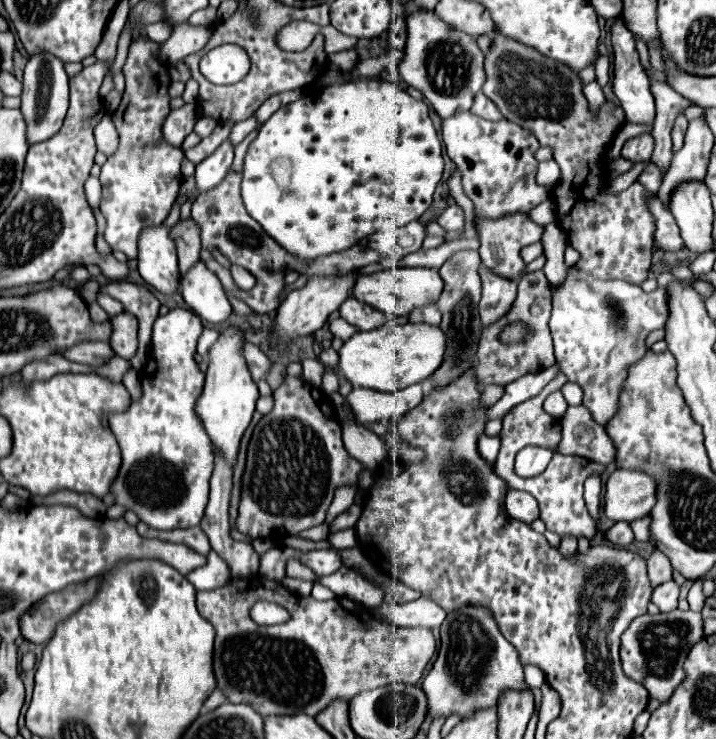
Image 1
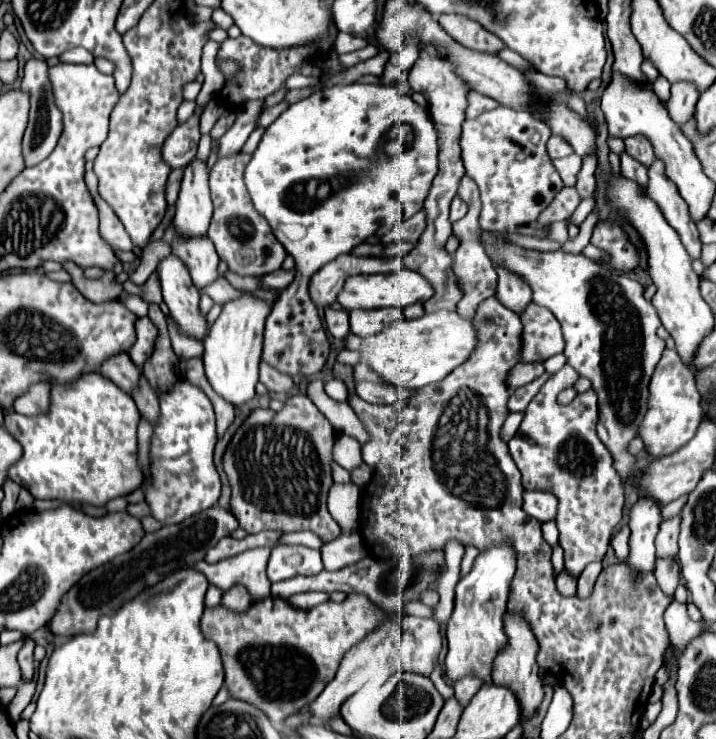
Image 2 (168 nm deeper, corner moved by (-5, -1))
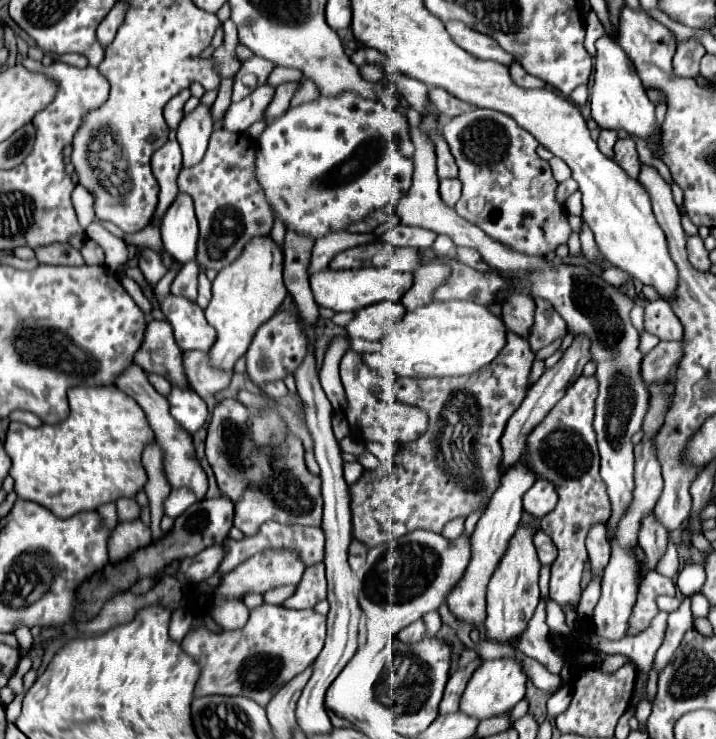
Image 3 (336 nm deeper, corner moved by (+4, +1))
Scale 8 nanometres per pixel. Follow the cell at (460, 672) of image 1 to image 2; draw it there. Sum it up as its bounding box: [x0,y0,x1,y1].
[446,542,516,682]

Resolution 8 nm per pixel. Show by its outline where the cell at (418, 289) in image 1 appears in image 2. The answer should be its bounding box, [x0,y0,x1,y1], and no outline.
[336,268,434,312]

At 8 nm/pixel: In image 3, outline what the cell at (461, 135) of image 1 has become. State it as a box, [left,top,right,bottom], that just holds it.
[443,108,571,254]

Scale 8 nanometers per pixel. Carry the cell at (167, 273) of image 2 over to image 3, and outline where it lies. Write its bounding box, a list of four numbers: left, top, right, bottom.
[161,292,215,352]

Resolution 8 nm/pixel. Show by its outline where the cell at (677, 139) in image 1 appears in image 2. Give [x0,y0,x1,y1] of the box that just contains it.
[668,82,698,126]

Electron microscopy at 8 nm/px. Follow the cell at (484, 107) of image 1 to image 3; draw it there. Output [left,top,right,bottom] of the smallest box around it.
[429,88,471,118]

